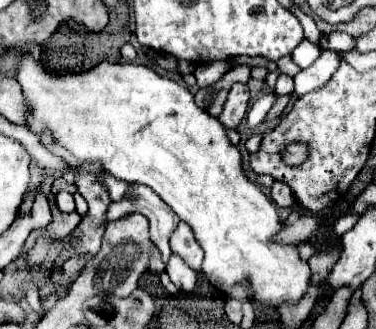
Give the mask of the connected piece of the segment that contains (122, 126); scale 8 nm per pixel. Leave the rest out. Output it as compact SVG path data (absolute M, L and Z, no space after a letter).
M31 56L21 58L17 82L23 86L23 94L31 106L27 126L33 134L41 136L45 130L51 130L57 144L73 152L79 162L99 160L111 176L151 186L179 220L191 226L195 240L205 252L203 274L215 288L229 290L237 284L247 284L249 298L255 302L253 308L269 310L279 310L283 302L295 306L307 294L313 282L311 272L307 272L307 260L299 256L295 246L275 242L275 236L283 228L275 202L265 196L261 186L249 182L243 172L241 154L231 146L223 124L203 112L185 86L157 74L149 66L133 62L101 62L81 74L53 74Z

